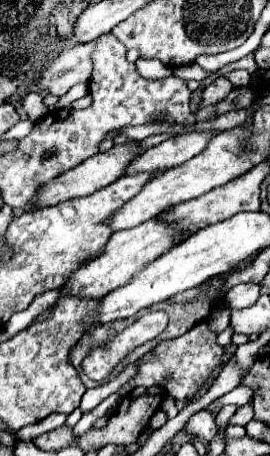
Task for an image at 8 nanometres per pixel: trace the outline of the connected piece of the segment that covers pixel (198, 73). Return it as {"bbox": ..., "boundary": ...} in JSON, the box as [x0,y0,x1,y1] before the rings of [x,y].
{"bbox":[173,63,214,81],"boundary":[[[191,63],[186,66],[173,68],[173,75],[184,80],[197,80],[201,81],[214,73],[206,72],[197,63]]]}

